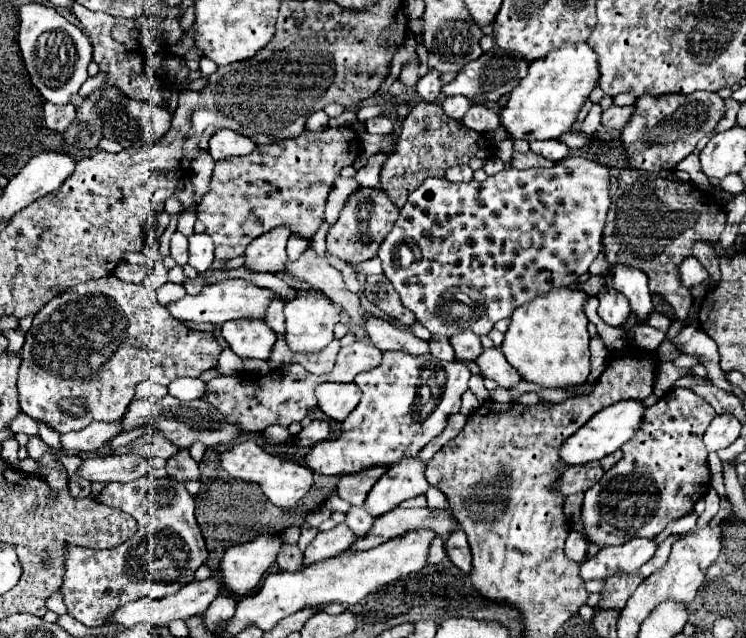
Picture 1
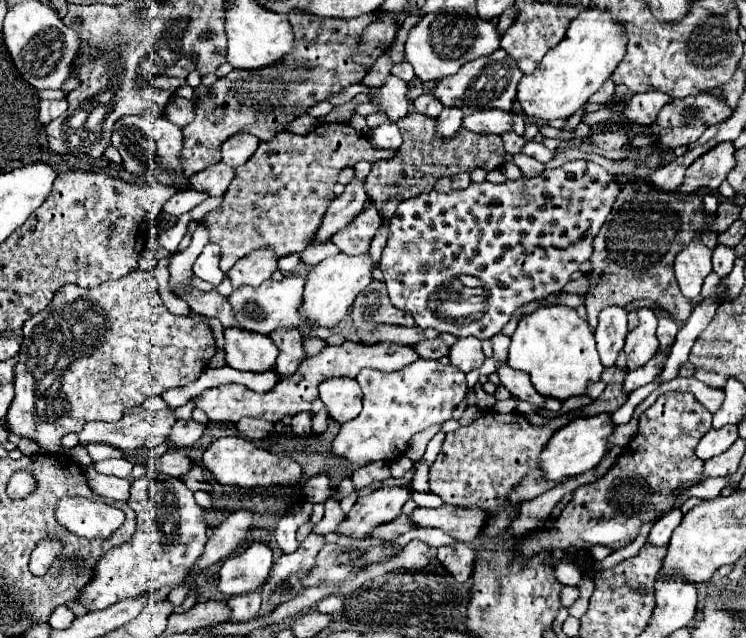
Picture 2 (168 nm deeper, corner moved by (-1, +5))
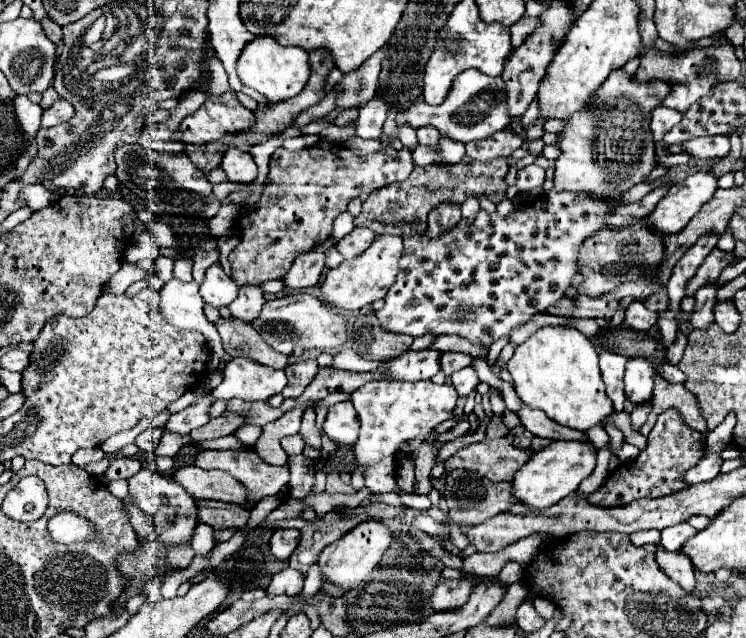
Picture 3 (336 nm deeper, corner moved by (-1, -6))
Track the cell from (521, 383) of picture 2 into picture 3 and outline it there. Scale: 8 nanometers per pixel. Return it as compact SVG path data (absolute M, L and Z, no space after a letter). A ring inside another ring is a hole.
M522 407L518 413L522 425L536 437L544 437L544 439L560 439L560 441L582 441L588 443L590 439L574 429L568 427L560 427L556 423L552 423L542 411L532 411L530 407Z

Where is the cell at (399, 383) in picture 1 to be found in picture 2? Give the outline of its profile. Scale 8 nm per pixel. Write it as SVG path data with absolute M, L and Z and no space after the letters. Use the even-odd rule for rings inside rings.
M418 358L416 362L392 374L364 368L356 380L362 388L364 408L354 420L340 426L340 432L330 448L334 456L344 458L356 466L364 466L376 460L398 460L404 456L406 444L414 434L426 430L432 424L450 420L466 396L466 374L452 364L444 366L438 360Z

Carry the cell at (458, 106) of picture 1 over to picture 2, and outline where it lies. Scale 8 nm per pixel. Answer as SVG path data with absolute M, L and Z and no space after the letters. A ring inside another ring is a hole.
M446 106L446 108L442 110L442 114L438 116L438 122L440 122L438 134L440 134L442 138L450 138L450 136L460 128L462 118L464 118L462 108L458 108L458 106Z

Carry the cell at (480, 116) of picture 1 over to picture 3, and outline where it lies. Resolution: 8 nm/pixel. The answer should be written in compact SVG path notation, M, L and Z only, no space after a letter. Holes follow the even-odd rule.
M504 129L488 139L466 143L466 155L474 161L490 163L498 157L510 157L522 145L524 145L524 139L520 135L512 133L510 129Z

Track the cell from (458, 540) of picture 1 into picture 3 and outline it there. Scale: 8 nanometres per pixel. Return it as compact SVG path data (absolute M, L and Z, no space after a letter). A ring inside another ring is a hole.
M462 577L462 579L442 581L434 589L434 595L430 599L430 607L434 611L454 611L454 609L460 609L468 601L470 593L472 593L470 579Z

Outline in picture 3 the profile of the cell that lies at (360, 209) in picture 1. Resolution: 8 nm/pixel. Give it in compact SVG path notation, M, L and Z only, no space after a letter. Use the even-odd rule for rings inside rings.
M356 227L350 235L346 235L342 241L336 243L336 249L342 253L344 259L354 259L372 245L374 237L376 237L374 231L368 231L366 227Z

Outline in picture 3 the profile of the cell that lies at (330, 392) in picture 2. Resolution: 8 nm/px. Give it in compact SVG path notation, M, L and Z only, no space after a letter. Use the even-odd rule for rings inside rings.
M350 401L336 403L328 409L328 417L324 421L324 433L332 441L340 445L354 445L358 439L358 429L360 429L360 421Z

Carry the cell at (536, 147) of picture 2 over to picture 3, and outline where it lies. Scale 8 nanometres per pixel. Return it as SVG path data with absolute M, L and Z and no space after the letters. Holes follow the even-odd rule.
M528 165L526 169L518 171L518 179L516 179L516 187L518 193L530 193L532 189L540 187L544 183L544 169L538 165Z

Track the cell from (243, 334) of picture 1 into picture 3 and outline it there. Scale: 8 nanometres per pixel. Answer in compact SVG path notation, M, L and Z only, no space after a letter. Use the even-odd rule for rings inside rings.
M236 357L226 365L224 381L212 391L212 395L214 399L242 399L252 403L278 395L284 385L284 371L258 365L244 357Z

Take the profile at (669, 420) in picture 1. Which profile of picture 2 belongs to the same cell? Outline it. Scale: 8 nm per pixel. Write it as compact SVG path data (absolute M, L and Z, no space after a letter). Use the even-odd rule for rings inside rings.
M666 392L640 414L638 432L622 450L616 464L600 480L580 486L566 504L552 530L536 544L542 548L592 548L596 544L612 550L628 546L642 524L656 522L670 512L676 500L702 480L704 460L696 456L700 438L712 428L712 414L690 392Z

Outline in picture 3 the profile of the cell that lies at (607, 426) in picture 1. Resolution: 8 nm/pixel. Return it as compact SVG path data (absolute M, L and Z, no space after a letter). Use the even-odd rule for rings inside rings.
M550 443L520 467L512 479L512 495L528 509L542 511L556 505L560 499L578 489L596 465L596 453L590 443Z

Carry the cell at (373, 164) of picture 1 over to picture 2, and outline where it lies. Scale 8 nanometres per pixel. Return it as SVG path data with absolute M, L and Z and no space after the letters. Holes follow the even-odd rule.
M356 176L352 178L352 182L346 184L346 190L342 196L338 196L326 216L324 216L324 224L320 226L320 232L316 234L316 240L320 242L328 242L332 234L336 234L340 228L344 228L352 216L356 216L358 212L364 210L364 204L368 200L366 194L366 180L358 180Z

